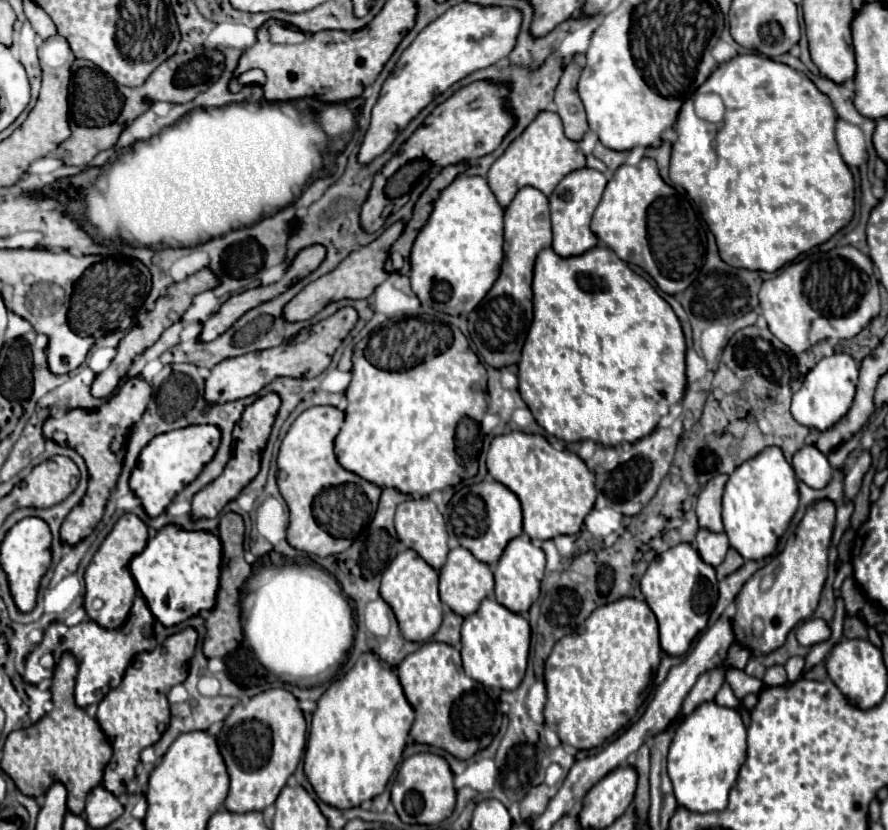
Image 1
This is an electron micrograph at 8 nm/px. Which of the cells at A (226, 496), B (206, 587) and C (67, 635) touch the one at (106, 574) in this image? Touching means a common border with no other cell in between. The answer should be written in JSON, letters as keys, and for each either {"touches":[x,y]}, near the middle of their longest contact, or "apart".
{"A":"apart","B":{"touches":[130,562]},"C":{"touches":[122,624]}}

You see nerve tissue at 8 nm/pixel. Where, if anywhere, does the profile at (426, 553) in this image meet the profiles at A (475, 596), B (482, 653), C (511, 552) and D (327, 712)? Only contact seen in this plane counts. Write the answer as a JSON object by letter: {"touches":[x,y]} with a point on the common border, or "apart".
{"A":{"touches":[446,559]},"B":"apart","C":"apart","D":"apart"}

